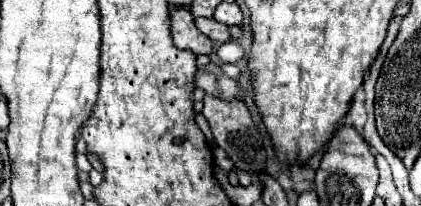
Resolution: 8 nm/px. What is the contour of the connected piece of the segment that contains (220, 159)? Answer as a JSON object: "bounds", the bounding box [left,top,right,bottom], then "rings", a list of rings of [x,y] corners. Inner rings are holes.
{"bounds":[214,147,234,171],"rings":[[[220,147],[214,149],[214,163],[216,163],[218,167],[226,169],[226,171],[232,171],[232,169],[234,169],[234,161],[230,161],[230,159],[226,157],[226,151],[220,149]]]}

